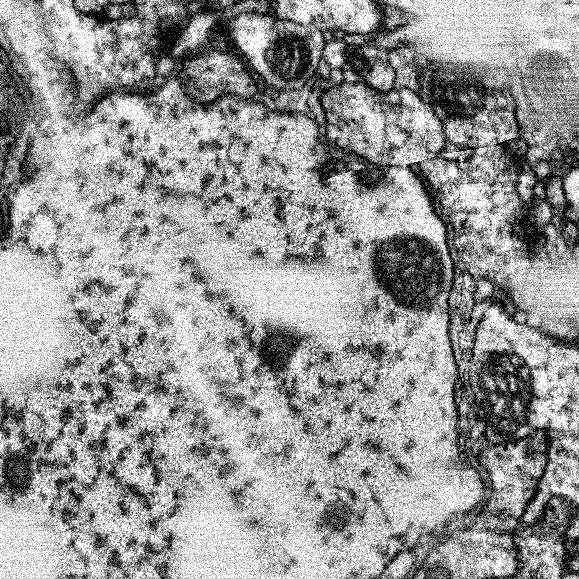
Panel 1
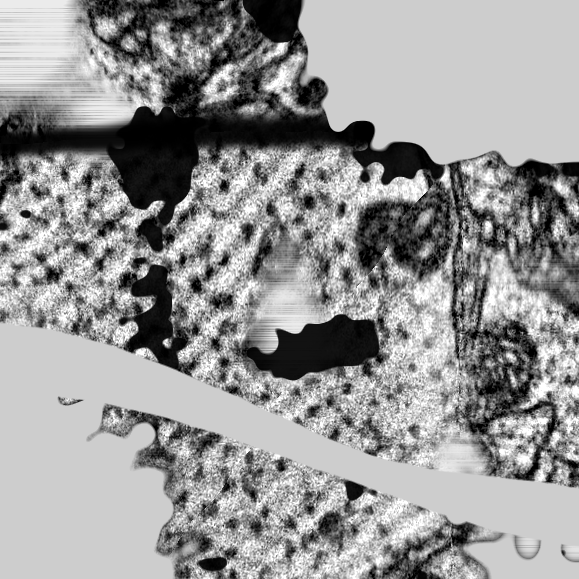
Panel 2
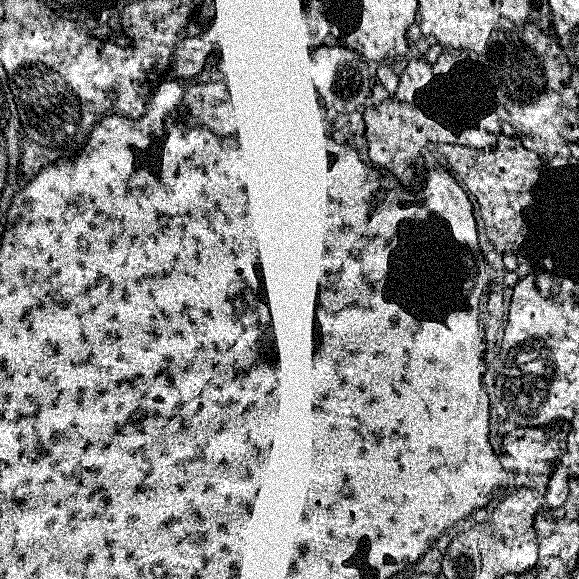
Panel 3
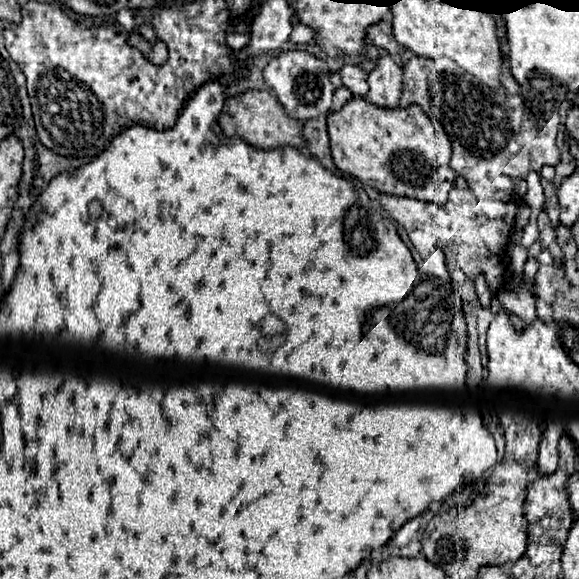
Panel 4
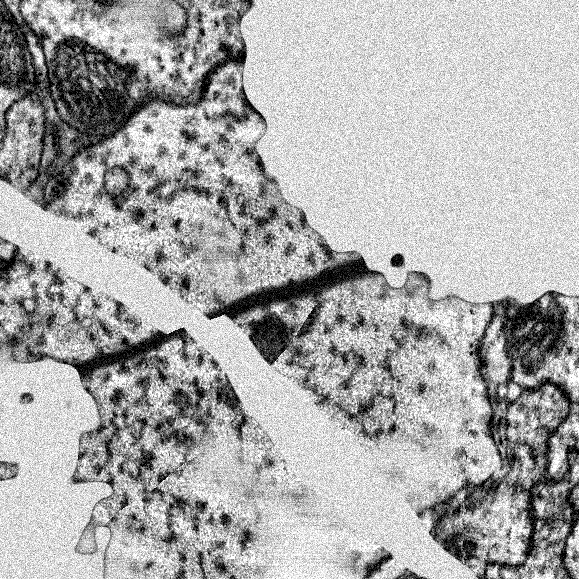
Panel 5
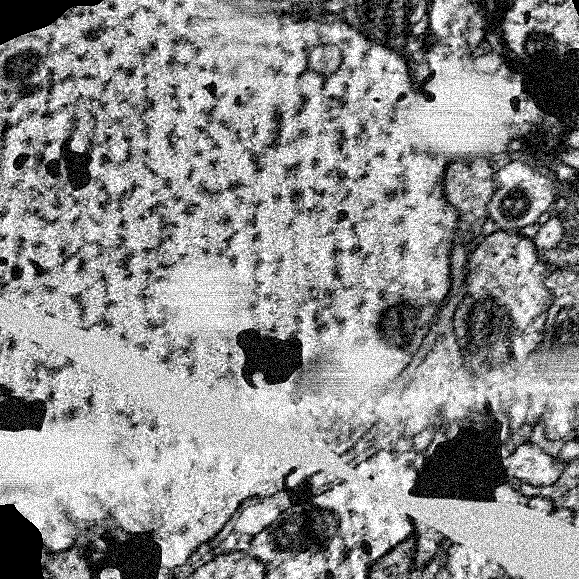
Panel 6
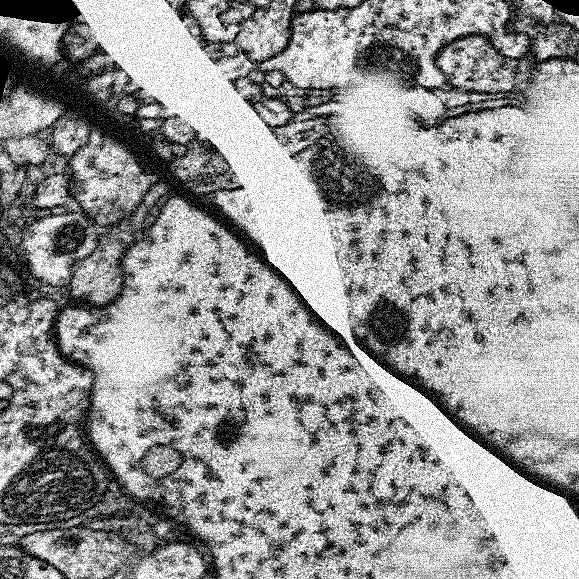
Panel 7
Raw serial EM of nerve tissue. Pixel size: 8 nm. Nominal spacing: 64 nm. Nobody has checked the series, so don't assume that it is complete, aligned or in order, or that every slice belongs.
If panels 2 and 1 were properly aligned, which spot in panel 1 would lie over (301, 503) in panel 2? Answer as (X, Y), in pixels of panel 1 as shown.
(307, 492)

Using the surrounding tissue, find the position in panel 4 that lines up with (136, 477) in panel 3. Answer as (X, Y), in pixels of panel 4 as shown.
(137, 484)

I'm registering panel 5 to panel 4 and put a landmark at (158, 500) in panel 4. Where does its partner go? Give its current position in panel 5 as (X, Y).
(164, 499)

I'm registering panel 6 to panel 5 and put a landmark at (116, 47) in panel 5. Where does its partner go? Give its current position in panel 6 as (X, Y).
(441, 14)

